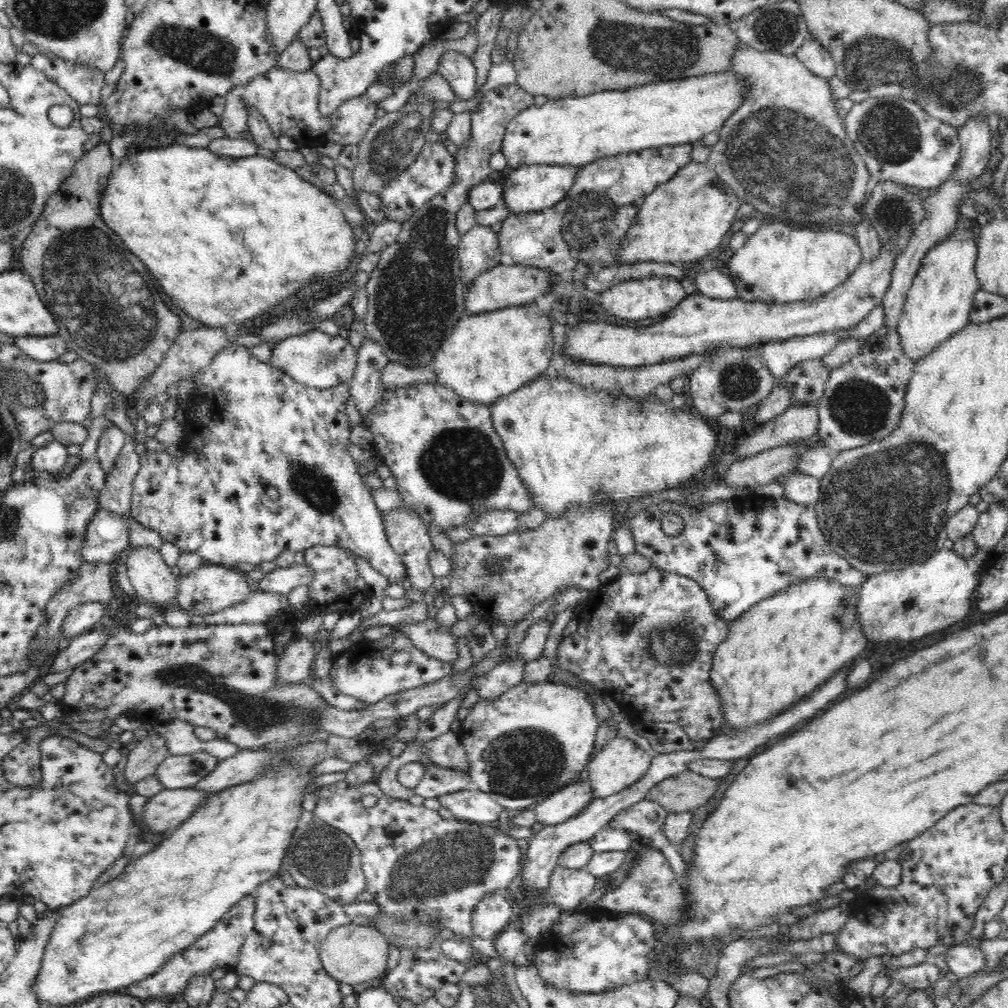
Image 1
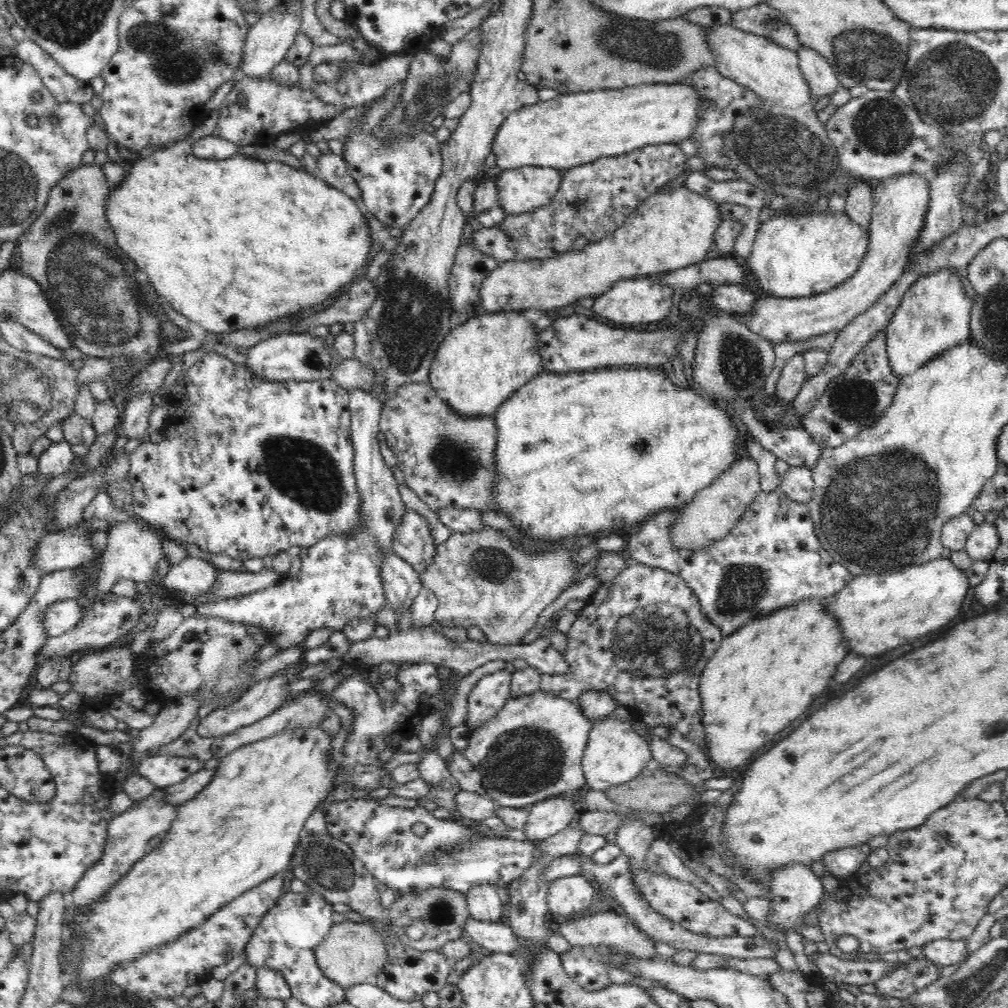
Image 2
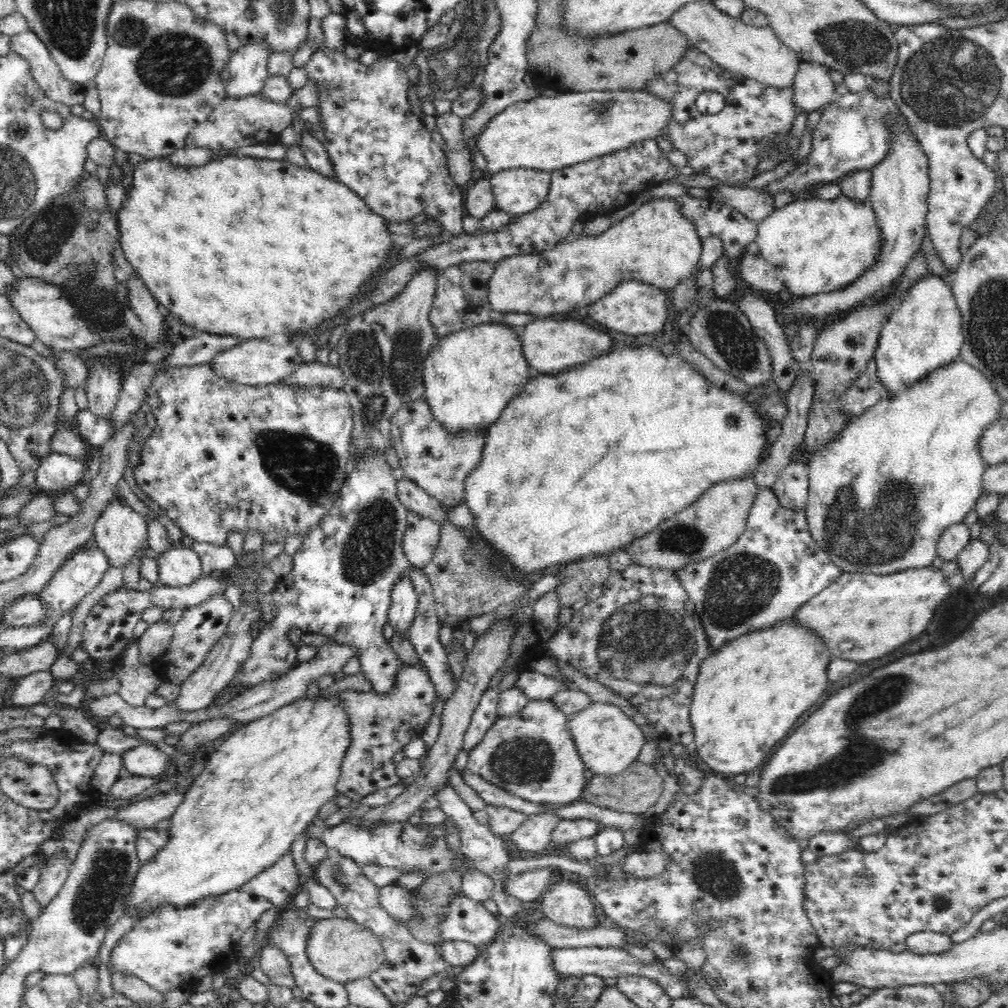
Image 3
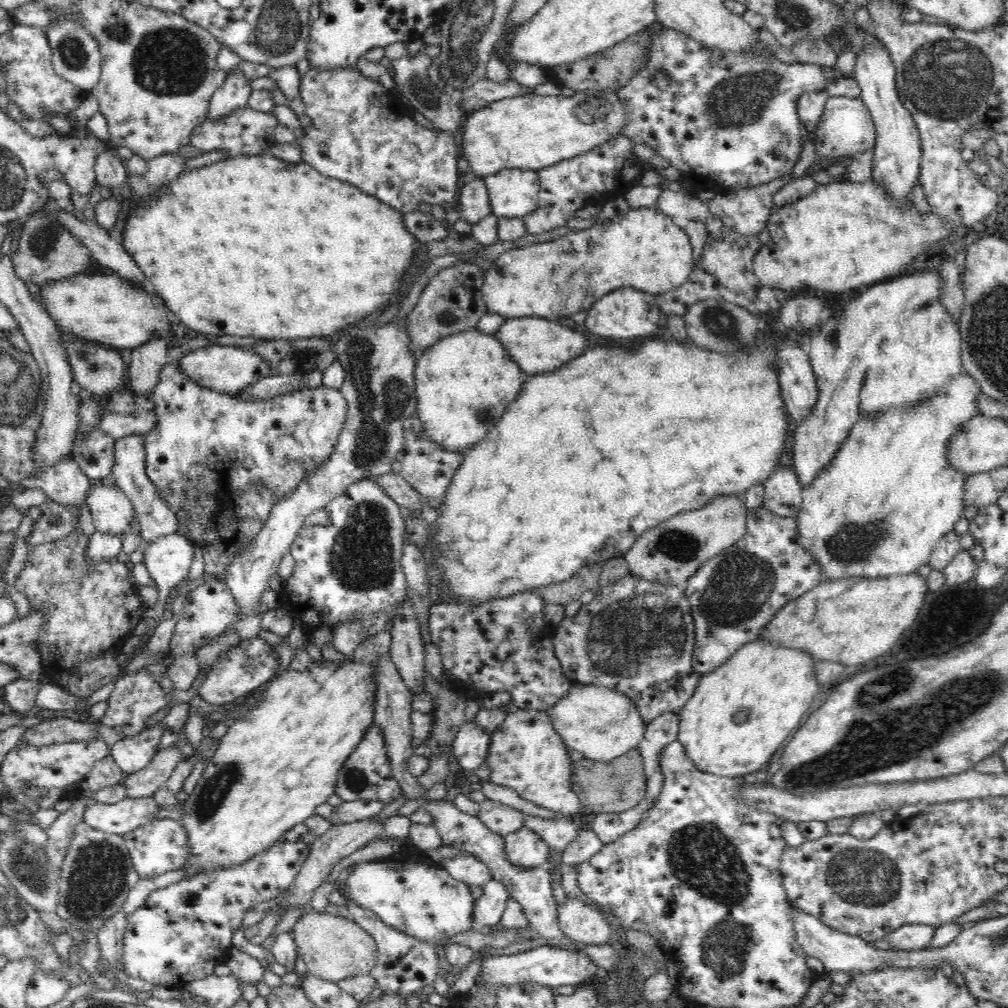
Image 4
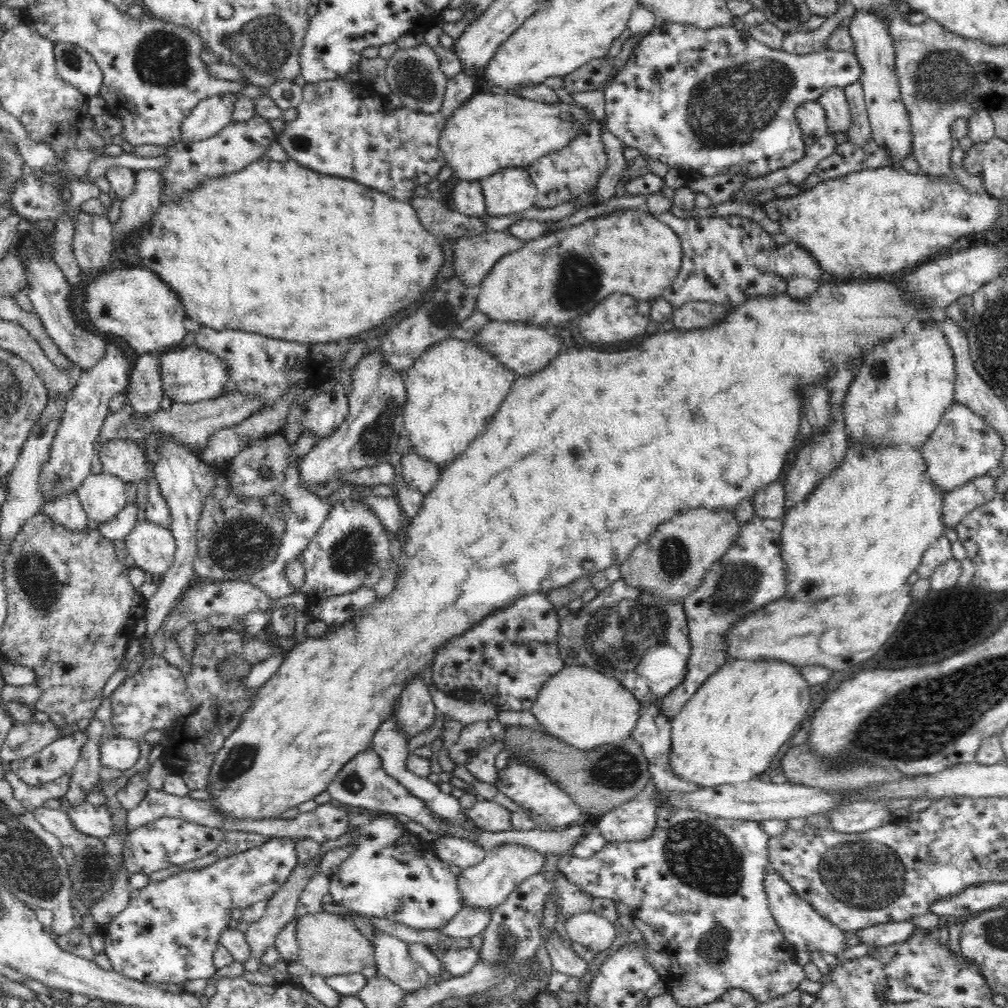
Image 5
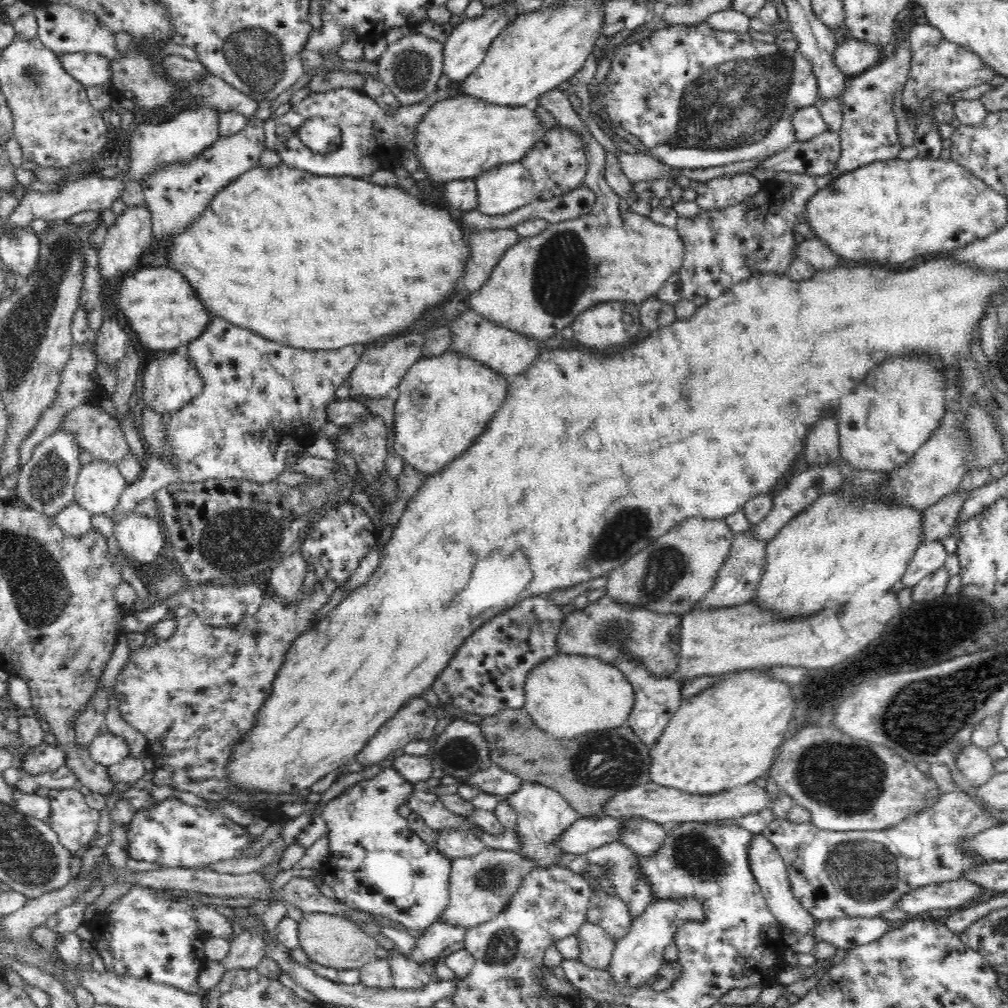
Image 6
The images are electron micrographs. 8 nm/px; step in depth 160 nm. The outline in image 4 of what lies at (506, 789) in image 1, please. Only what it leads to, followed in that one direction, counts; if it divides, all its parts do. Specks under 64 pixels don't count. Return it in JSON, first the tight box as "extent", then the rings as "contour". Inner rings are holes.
{"extent":[484,710,580,818],"contour":[[[524,710],[508,716],[490,732],[484,766],[489,769],[489,779],[496,784],[513,788],[522,798],[544,808],[577,818],[580,812],[579,796],[574,792],[571,776],[573,761],[567,745],[554,728],[549,711]]]}

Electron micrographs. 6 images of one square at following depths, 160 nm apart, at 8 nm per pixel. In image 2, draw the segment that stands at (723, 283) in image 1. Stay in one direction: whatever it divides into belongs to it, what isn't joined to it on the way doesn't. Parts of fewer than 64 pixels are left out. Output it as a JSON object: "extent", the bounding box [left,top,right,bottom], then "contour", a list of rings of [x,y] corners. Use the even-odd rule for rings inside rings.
{"extent":[708,282,756,313],"contour":[[[731,282],[712,285],[708,298],[724,313],[748,312],[752,302],[756,302],[756,294],[748,290],[747,286]]]}

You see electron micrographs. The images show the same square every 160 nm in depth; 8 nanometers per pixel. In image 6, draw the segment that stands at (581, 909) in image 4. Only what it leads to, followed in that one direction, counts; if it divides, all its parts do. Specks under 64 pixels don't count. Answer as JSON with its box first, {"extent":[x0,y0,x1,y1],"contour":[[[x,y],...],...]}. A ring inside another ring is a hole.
{"extent":[576,922,615,970],"contour":[[[584,922],[576,935],[580,948],[579,960],[590,969],[607,970],[615,948],[615,940],[593,922]]]}

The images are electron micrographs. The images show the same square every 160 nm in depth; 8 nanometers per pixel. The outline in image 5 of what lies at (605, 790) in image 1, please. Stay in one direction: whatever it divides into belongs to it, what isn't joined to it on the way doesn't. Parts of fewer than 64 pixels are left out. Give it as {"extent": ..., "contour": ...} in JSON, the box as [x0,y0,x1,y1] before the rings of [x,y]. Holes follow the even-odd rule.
{"extent":[531,666,642,752],"contour":[[[565,666],[546,682],[531,711],[552,737],[588,752],[632,737],[642,712],[637,698],[618,679],[580,666]]]}

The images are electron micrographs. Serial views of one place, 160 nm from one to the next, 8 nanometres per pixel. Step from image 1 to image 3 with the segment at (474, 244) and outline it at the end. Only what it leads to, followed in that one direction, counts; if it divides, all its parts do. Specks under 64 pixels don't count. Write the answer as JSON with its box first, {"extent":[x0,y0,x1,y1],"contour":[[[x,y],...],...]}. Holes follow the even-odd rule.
{"extent":[430,261,495,340],"contour":[[[488,261],[460,262],[440,272],[437,291],[430,311],[430,320],[439,340],[450,333],[490,321],[492,307],[487,297],[487,284],[492,278],[495,266]]]}

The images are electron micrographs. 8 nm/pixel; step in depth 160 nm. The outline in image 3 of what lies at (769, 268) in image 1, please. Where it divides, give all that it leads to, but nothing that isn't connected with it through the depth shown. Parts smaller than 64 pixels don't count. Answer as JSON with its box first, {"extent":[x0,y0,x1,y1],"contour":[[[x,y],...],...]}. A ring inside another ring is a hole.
{"extent":[756,194,882,296],"contour":[[[843,194],[833,201],[816,197],[792,201],[774,209],[756,228],[759,253],[776,269],[784,288],[797,296],[840,290],[852,284],[874,264],[882,246],[870,202],[860,205]]]}

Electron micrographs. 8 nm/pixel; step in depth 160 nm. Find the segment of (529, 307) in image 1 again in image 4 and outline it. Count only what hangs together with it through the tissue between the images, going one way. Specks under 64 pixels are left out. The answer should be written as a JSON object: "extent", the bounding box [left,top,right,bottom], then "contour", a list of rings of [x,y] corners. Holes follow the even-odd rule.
{"extent":[416,327,526,453],"contour":[[[477,327],[441,338],[439,342],[420,353],[417,360],[416,414],[422,421],[425,435],[430,442],[446,450],[467,453],[473,445],[480,442],[506,413],[510,402],[518,396],[518,392],[522,390],[522,382],[526,379],[520,365],[516,365],[512,355],[506,351],[502,340],[496,334],[484,334]]]}

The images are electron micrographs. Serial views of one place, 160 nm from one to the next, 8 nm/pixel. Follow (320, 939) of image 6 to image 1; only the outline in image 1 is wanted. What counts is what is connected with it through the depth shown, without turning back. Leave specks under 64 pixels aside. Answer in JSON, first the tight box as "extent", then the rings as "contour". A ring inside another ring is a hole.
{"extent":[319,923,389,984],"contour":[[[348,923],[333,928],[322,942],[319,954],[328,975],[342,984],[362,984],[382,976],[387,969],[389,960],[387,938],[377,927]]]}

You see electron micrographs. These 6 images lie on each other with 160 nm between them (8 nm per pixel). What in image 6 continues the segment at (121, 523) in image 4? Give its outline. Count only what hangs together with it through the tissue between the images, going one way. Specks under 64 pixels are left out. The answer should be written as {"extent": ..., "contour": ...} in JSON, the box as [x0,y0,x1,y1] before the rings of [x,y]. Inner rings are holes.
{"extent":[75,460,126,515],"contour":[[[93,460],[80,469],[75,502],[93,515],[108,515],[126,488],[125,479],[116,465]]]}

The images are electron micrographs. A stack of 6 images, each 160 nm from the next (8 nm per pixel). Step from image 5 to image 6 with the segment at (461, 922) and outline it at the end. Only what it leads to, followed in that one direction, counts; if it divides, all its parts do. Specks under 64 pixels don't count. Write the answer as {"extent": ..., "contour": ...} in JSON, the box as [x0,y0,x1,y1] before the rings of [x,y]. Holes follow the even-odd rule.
{"extent":[410,921,470,966],"contour":[[[438,921],[423,930],[423,935],[417,940],[417,947],[413,950],[410,960],[431,966],[444,948],[448,948],[454,942],[462,942],[470,928]]]}

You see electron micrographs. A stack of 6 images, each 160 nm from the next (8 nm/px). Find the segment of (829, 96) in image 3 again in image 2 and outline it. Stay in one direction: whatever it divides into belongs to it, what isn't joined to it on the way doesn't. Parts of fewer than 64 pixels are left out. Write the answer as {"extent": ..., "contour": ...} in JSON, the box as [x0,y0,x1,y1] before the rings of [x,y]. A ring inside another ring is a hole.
{"extent":[797,45,839,99],"contour":[[[804,45],[797,50],[797,55],[799,56],[799,67],[802,69],[802,74],[806,82],[809,82],[812,94],[816,98],[820,99],[822,96],[836,92],[836,86],[839,83],[838,75],[827,58]]]}

